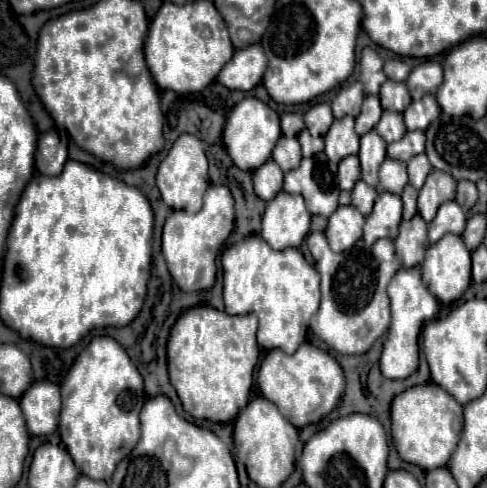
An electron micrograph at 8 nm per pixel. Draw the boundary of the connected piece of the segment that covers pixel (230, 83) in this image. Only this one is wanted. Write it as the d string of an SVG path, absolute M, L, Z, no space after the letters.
M250 45L234 53L232 61L224 65L216 81L228 89L250 91L262 81L266 65L268 65L268 59L264 57L264 51L260 49L260 45Z

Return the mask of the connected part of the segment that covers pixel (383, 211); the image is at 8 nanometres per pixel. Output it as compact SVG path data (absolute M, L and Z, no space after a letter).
M382 191L376 199L374 211L366 217L364 225L364 243L374 245L378 239L394 239L402 221L402 199L400 195Z

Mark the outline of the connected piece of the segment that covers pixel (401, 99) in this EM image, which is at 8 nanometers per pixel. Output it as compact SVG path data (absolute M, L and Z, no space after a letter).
M390 79L384 81L384 85L380 87L380 101L382 101L382 107L388 111L404 111L410 105L406 83L390 81Z

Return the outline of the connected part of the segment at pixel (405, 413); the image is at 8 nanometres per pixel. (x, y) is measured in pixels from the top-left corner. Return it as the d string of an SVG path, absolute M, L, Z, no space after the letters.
M424 383L406 389L392 401L392 439L400 459L422 467L424 471L446 467L462 433L462 405L440 385Z

